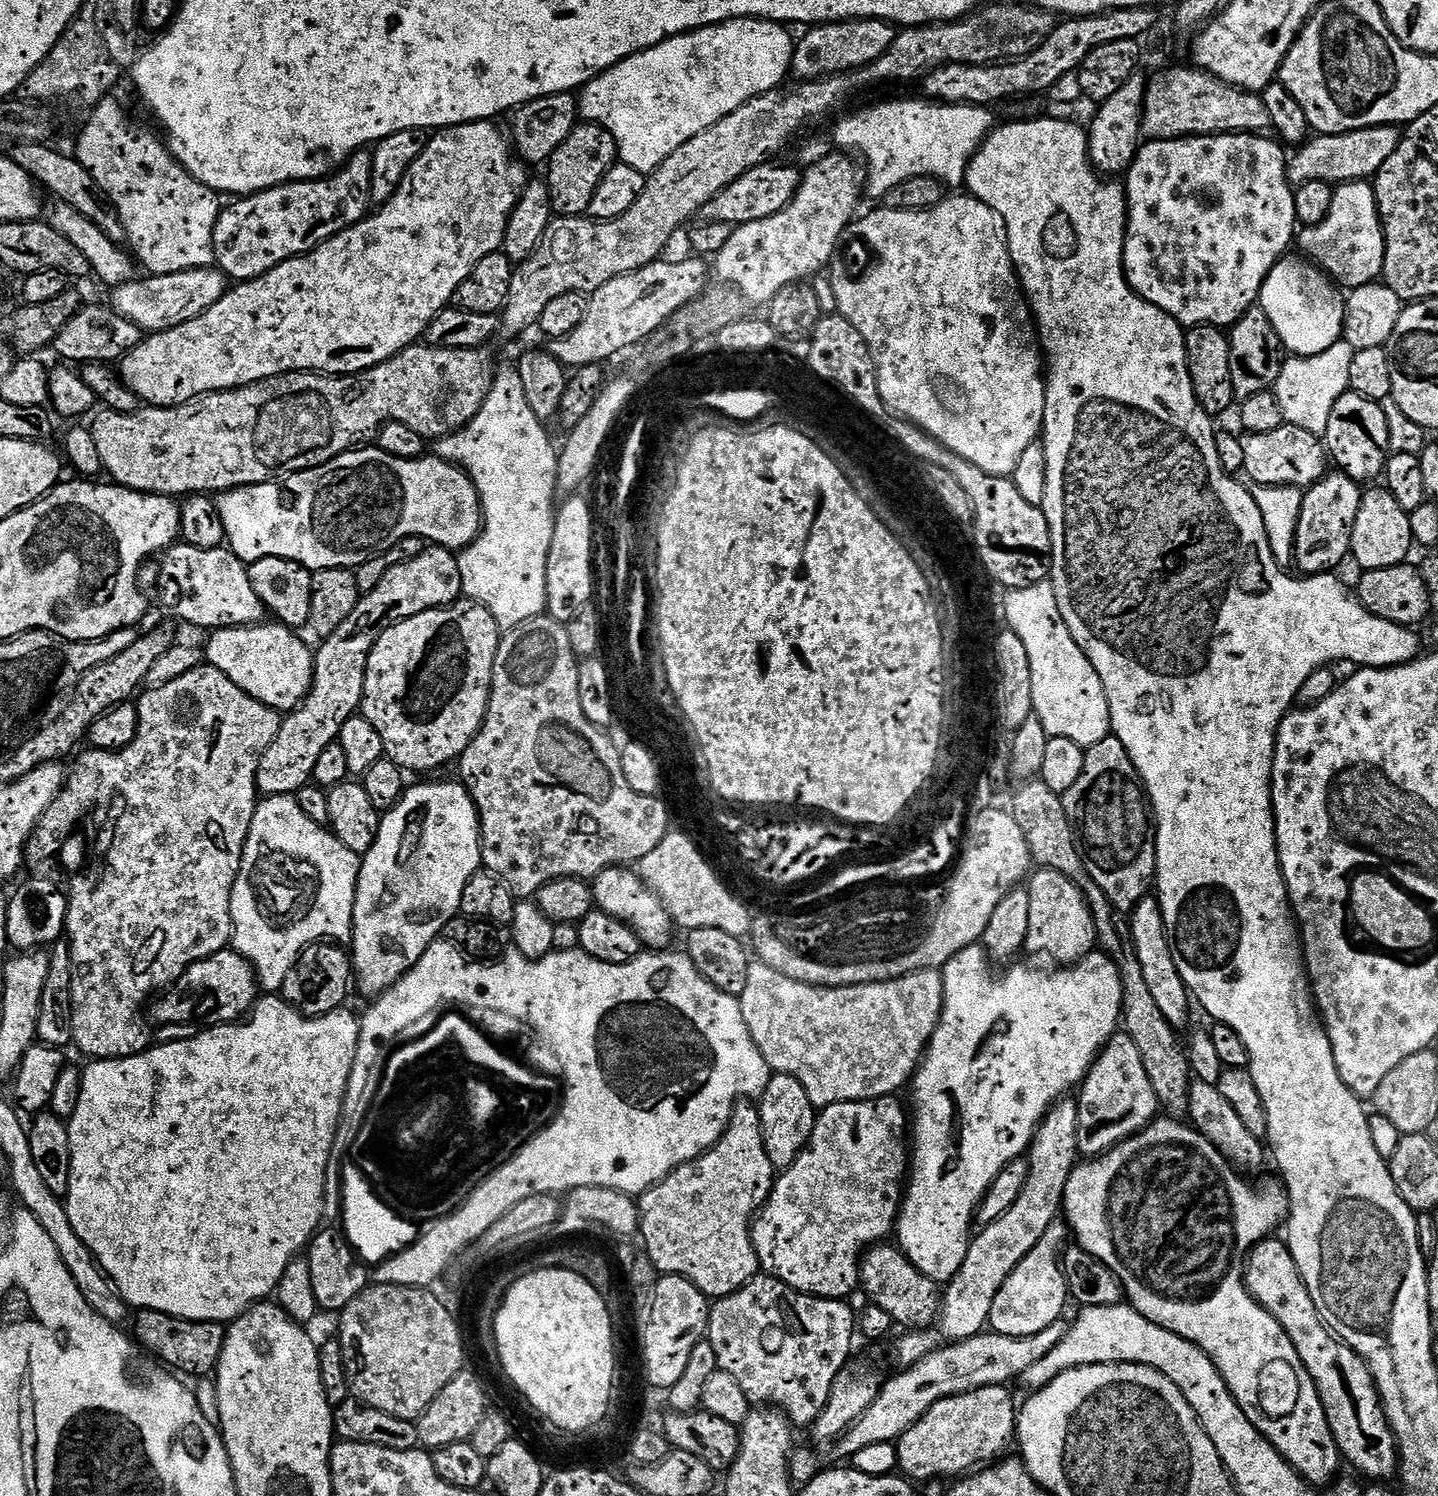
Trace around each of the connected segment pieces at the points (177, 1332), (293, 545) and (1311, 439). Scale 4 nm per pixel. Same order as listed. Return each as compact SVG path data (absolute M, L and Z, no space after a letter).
M140 1310L136 1316L136 1336L140 1344L148 1352L157 1356L161 1365L188 1376L204 1376L215 1369L222 1354L224 1345L224 1324L215 1324L213 1320L183 1320L170 1314L162 1314L158 1310Z
M360 446L317 468L291 473L290 480L292 496L284 492L280 482L273 482L233 488L215 497L235 559L249 565L273 556L298 562L312 572L327 568L355 570L411 536L420 536L425 542L442 548L463 550L474 543L481 531L481 506L475 483L461 467L433 454L407 460L386 454L378 446Z
M1285 423L1278 430L1270 430L1270 434L1250 432L1239 439L1245 463L1243 475L1254 478L1259 484L1307 490L1329 471L1330 457L1323 439L1310 434L1310 430L1302 430L1302 426Z

